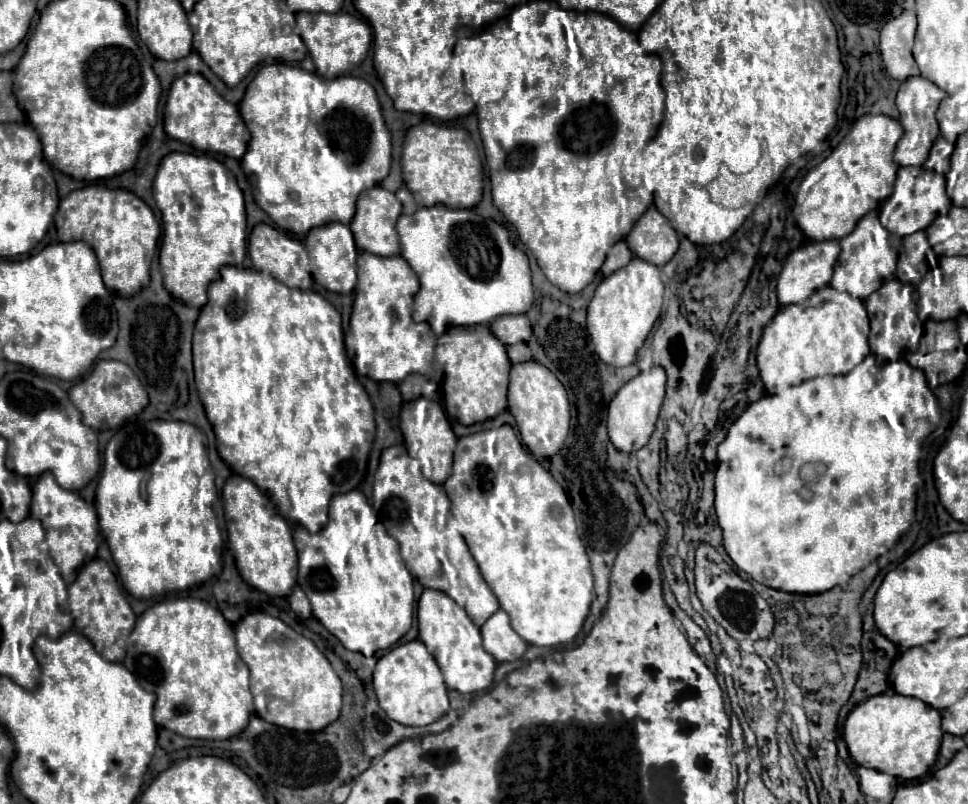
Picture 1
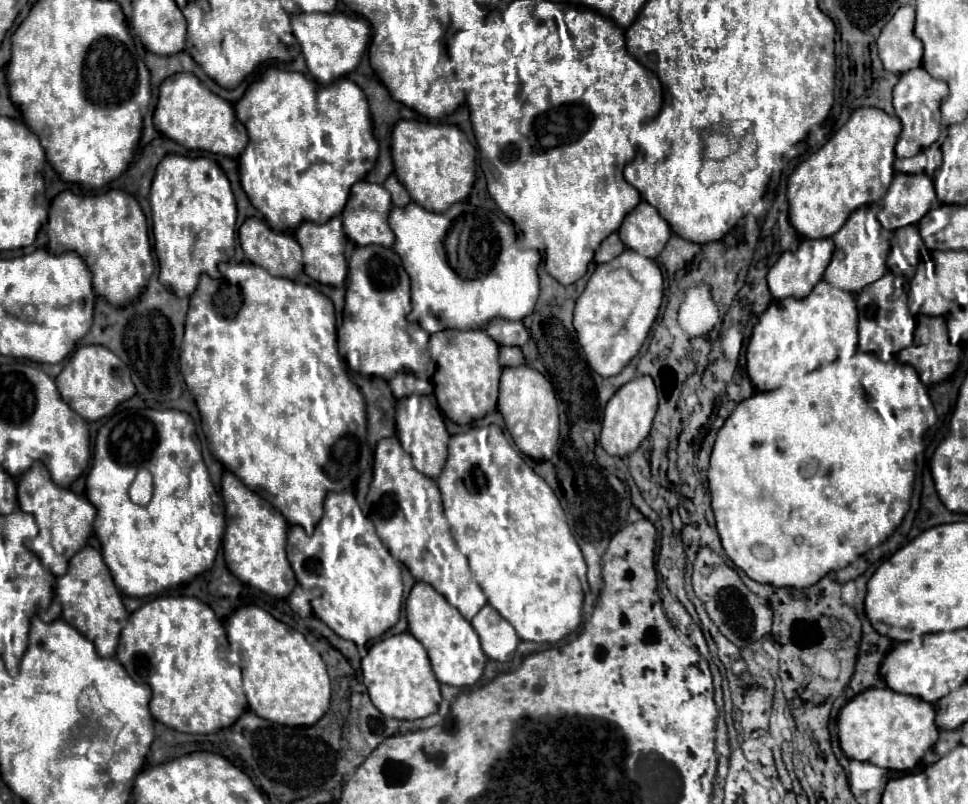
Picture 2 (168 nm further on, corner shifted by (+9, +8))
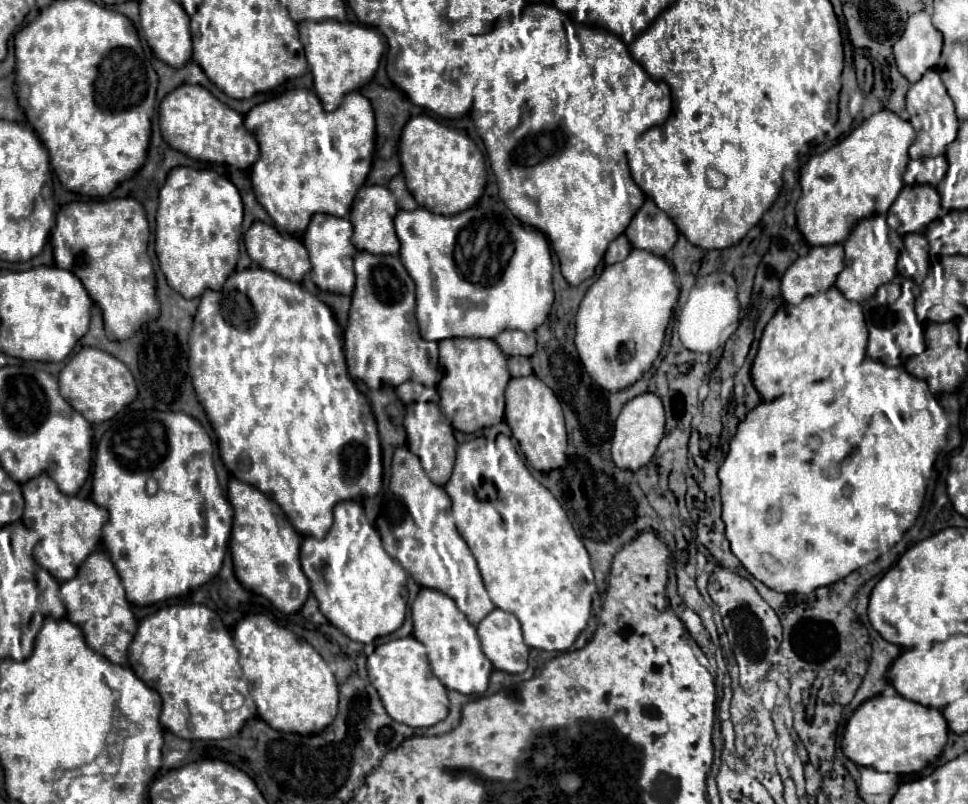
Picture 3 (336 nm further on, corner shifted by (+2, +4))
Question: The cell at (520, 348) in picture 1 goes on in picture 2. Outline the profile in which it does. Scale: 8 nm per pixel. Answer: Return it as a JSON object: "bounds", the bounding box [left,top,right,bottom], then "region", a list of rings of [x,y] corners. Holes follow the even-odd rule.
{"bounds":[499,346,525,366],"region":[[[501,346],[499,354],[501,354],[501,364],[503,366],[521,366],[521,364],[525,364],[523,352],[517,346]]]}

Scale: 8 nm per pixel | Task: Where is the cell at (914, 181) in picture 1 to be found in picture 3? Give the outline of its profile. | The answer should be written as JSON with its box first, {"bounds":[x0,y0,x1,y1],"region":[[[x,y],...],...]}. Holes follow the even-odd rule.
{"bounds":[888,186,940,236],"region":[[[904,186],[888,210],[888,226],[900,236],[906,236],[910,232],[924,232],[926,226],[940,216],[940,210],[940,194],[934,186]]]}

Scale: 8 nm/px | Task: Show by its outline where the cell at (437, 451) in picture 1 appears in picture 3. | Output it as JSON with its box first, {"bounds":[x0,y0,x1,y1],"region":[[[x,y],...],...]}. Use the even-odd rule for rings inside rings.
{"bounds":[404,402,456,486],"region":[[[412,402],[412,404],[408,404],[406,416],[404,416],[404,428],[408,434],[408,448],[420,458],[422,468],[426,470],[428,478],[434,484],[444,486],[450,480],[450,474],[454,468],[456,438],[454,438],[454,428],[448,424],[440,406],[434,402]]]}

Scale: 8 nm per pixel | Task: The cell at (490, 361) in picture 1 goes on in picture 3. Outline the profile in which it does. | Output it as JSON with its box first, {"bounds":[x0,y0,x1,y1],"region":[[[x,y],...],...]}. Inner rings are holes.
{"bounds":[438,338,510,432],"region":[[[448,338],[440,340],[440,364],[444,378],[438,382],[440,408],[450,424],[462,432],[476,432],[504,420],[504,390],[510,380],[508,358],[494,340]]]}

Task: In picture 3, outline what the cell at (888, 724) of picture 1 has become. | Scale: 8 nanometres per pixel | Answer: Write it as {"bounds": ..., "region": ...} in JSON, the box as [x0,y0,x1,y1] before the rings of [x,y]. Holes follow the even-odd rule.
{"bounds":[842,694,948,774],"region":[[[900,694],[874,696],[860,704],[847,721],[842,752],[858,766],[870,766],[878,772],[912,774],[934,762],[948,740],[948,726],[940,710],[910,702]]]}

